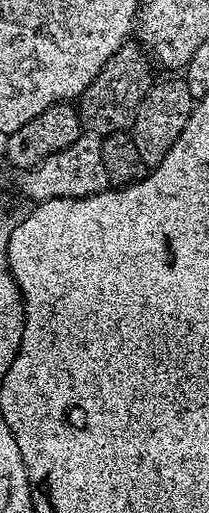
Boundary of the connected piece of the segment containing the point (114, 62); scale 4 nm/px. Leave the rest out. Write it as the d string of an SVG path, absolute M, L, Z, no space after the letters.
M136 43L122 44L121 49L106 62L105 69L79 97L81 126L86 133L104 138L112 132L128 132L132 129L139 106L155 83L155 75L149 69L149 64L150 57Z

